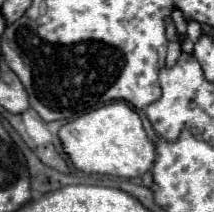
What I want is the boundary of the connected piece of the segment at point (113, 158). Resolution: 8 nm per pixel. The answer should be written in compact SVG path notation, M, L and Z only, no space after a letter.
M113 101L103 107L91 109L75 121L65 123L59 131L59 137L65 153L71 157L71 163L85 173L115 175L125 179L141 177L151 169L157 155L153 141L143 129L141 117L131 105L123 101Z

